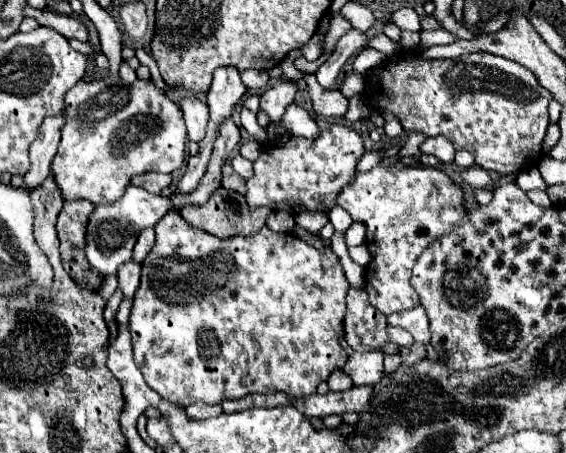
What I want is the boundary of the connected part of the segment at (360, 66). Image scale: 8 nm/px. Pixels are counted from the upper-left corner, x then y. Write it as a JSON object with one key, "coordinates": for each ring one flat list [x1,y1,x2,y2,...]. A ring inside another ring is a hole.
{"coordinates":[[366,48,355,57,353,68,356,73,365,75,369,70,382,64,386,56,374,48]]}

